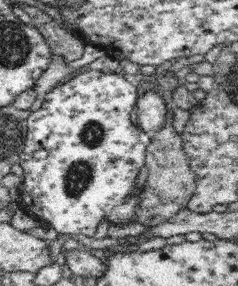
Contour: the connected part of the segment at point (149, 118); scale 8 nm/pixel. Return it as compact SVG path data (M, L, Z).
M156 88L138 95L136 125L149 134L157 132L166 121L167 105Z

